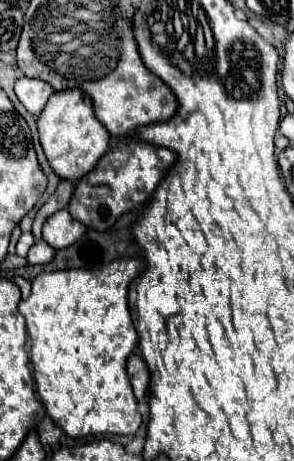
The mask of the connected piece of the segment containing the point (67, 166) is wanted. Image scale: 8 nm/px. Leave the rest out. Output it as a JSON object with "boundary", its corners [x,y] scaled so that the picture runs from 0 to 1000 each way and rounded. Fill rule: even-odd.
{"boundary":[[[276,195],[187,200],[167,213],[160,230],[146,234],[126,269],[146,330],[180,373],[207,390],[262,399],[282,382],[296,382],[323,364],[337,343],[371,321],[371,286],[350,278],[350,269],[337,269],[337,260],[316,247],[310,213],[296,204],[276,204]]]}

